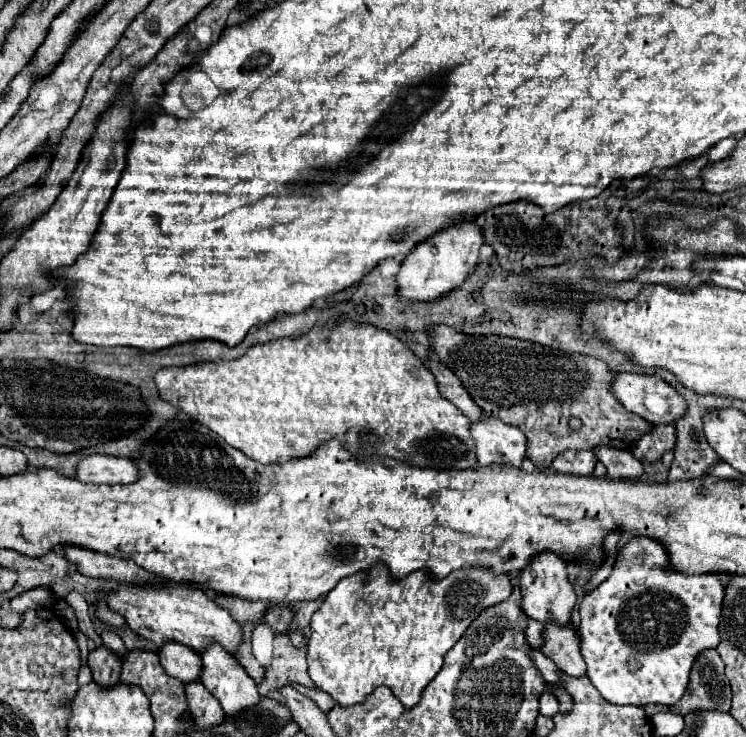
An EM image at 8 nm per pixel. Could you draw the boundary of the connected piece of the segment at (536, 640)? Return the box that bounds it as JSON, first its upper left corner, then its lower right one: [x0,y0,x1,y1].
[527,620,543,650]

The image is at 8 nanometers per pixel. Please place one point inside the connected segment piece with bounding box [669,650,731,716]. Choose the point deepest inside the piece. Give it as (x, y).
(709, 689)

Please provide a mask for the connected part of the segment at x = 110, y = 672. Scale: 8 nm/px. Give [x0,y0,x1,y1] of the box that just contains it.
[89,646,121,688]

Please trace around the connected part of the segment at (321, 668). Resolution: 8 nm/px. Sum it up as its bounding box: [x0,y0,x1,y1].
[307,564,511,708]

